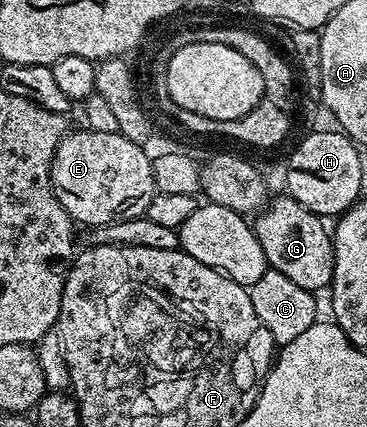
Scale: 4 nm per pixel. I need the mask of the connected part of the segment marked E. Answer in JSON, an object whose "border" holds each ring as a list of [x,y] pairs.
{"border":[[[87,128],[75,130],[64,135],[52,161],[54,196],[58,196],[58,204],[66,208],[73,223],[80,225],[81,222],[82,225],[88,226],[87,228],[95,228],[126,218],[145,217],[150,208],[150,200],[158,193],[154,184],[152,158],[144,151],[145,147],[134,140],[126,140],[126,136],[119,133],[94,132]]]}

